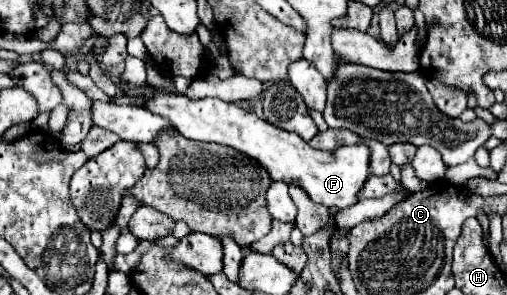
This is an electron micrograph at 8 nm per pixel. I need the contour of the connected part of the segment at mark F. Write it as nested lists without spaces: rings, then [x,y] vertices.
[[[123,84],[123,88],[127,90],[125,94],[129,96],[149,96],[151,100],[145,104],[145,108],[167,118],[185,138],[231,146],[255,158],[271,174],[273,180],[303,188],[313,202],[323,204],[327,208],[343,210],[343,208],[357,204],[357,194],[359,190],[363,190],[363,182],[369,178],[369,156],[371,154],[363,142],[353,144],[353,146],[343,146],[335,152],[319,152],[319,150],[313,150],[297,134],[277,130],[273,124],[257,118],[255,112],[243,110],[219,98],[189,100],[187,96],[167,94],[153,86],[133,88],[129,84]]]

